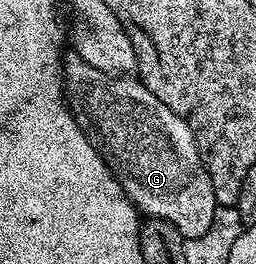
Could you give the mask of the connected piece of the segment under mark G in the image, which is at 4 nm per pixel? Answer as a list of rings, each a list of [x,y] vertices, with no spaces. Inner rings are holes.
[[[75,52],[64,62],[64,93],[76,124],[143,215],[164,219],[175,226],[185,239],[202,237],[208,232],[212,227],[213,212],[219,204],[189,122],[172,112],[172,108],[168,108],[168,104],[157,98],[137,77],[100,72],[99,68],[92,67]]]

